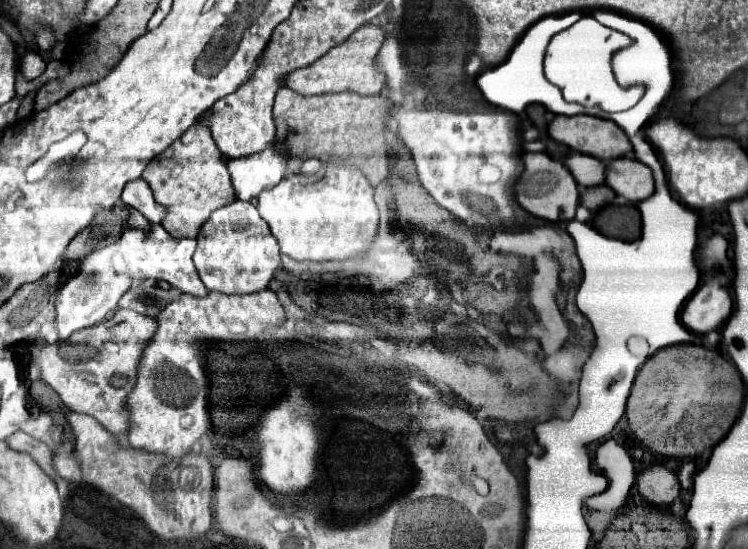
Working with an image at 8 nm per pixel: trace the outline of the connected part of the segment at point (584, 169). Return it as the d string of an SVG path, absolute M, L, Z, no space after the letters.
M569 152L563 158L563 164L573 174L579 186L599 186L605 182L605 164L599 158L581 152Z

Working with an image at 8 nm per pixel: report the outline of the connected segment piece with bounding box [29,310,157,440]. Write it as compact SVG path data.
M121 310L125 312L125 320L119 324L97 324L91 328L85 328L81 332L75 332L67 340L59 340L55 344L43 346L37 354L31 356L31 366L37 366L41 372L41 380L47 382L63 400L63 404L69 410L83 412L93 416L103 428L107 428L111 434L115 434L119 440L125 438L127 432L127 412L125 412L125 398L131 392L135 384L135 374L137 374L137 362L141 358L141 352L149 338L155 334L157 322L151 316L137 314L135 310Z

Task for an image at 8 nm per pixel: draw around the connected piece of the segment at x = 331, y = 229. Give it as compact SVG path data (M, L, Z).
M323 164L315 174L293 174L289 178L283 178L277 186L265 190L259 196L257 210L261 218L269 224L271 234L277 238L281 254L287 254L295 260L323 262L323 260L345 260L359 256L373 242L379 224L379 210L375 206L373 188L367 182L367 178L363 178L361 170L335 164Z

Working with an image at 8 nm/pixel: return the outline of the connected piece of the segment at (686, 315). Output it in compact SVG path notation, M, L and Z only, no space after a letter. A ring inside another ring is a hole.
M709 282L697 288L689 298L681 312L681 320L693 334L707 334L729 318L731 308L729 292L717 282Z

